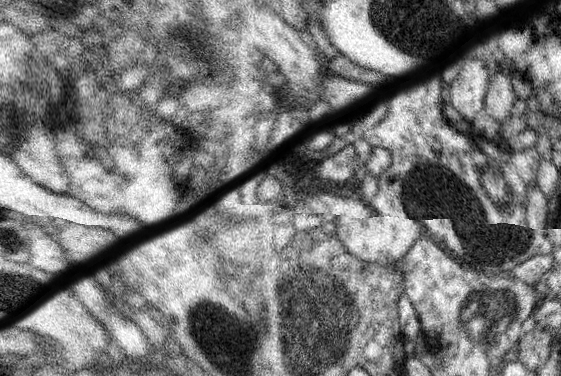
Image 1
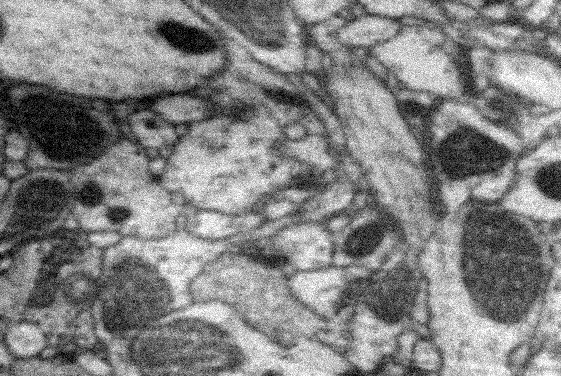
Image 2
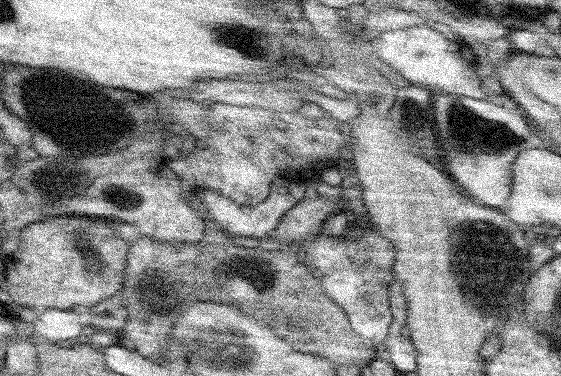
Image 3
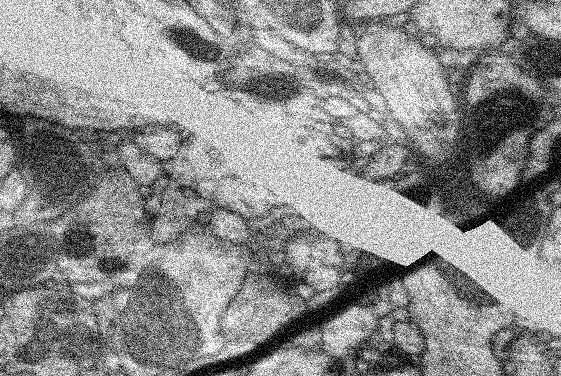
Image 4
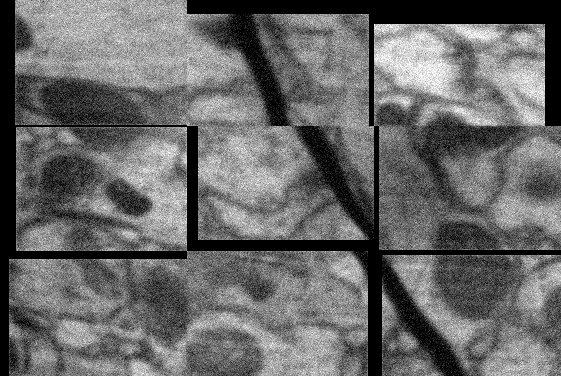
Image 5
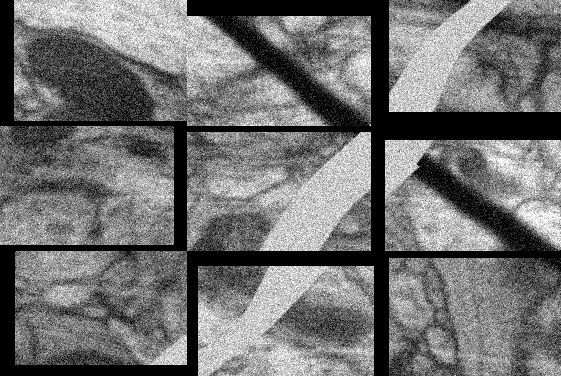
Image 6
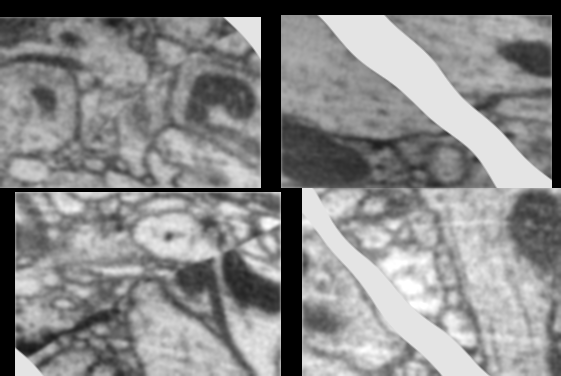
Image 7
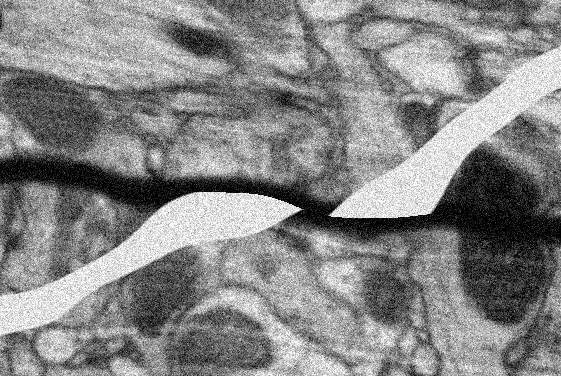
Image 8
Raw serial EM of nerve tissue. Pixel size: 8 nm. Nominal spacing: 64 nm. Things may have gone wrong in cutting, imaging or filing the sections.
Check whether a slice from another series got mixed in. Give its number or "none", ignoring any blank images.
1

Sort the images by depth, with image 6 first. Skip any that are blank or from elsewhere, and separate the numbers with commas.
6, 7, 3, 5, 8, 2, 4

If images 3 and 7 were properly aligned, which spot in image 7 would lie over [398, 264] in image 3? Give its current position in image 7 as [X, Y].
[446, 233]

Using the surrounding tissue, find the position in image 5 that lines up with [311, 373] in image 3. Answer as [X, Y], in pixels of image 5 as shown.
[317, 341]

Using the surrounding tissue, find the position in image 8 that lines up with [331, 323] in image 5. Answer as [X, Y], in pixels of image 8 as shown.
[336, 354]

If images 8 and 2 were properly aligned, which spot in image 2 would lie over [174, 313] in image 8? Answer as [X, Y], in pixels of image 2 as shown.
[142, 322]

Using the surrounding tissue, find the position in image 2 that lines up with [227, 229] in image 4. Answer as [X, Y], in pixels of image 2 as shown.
[204, 226]

